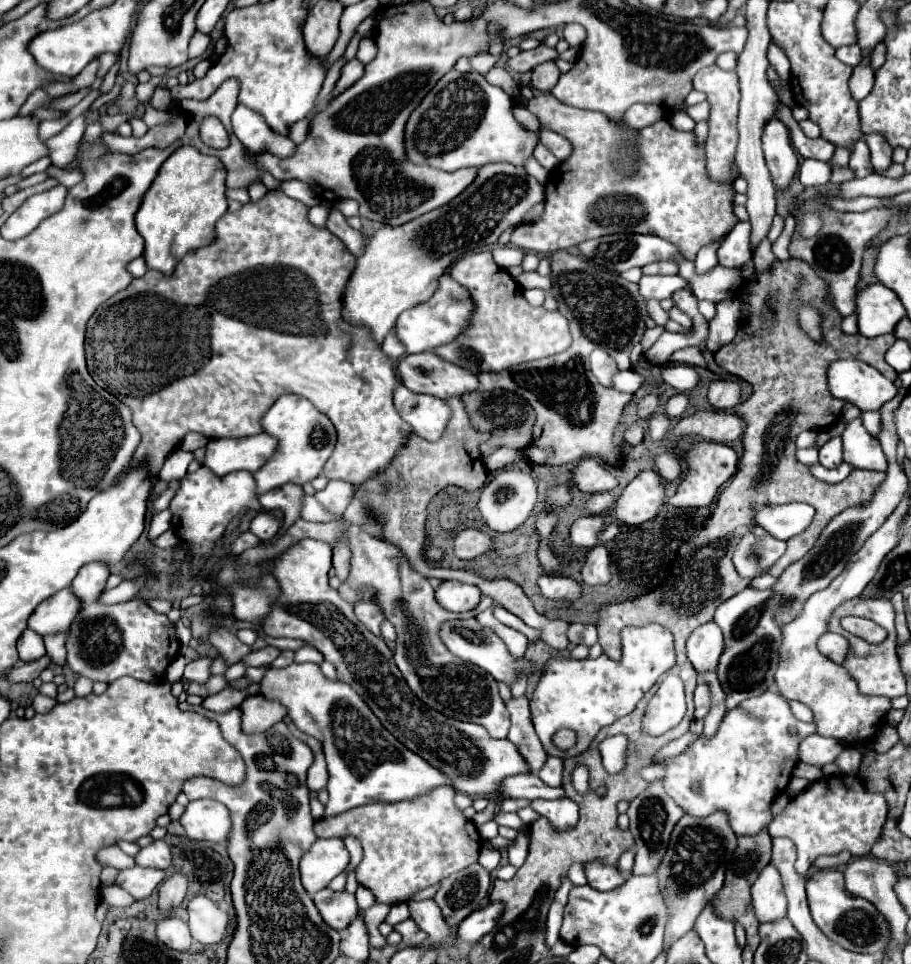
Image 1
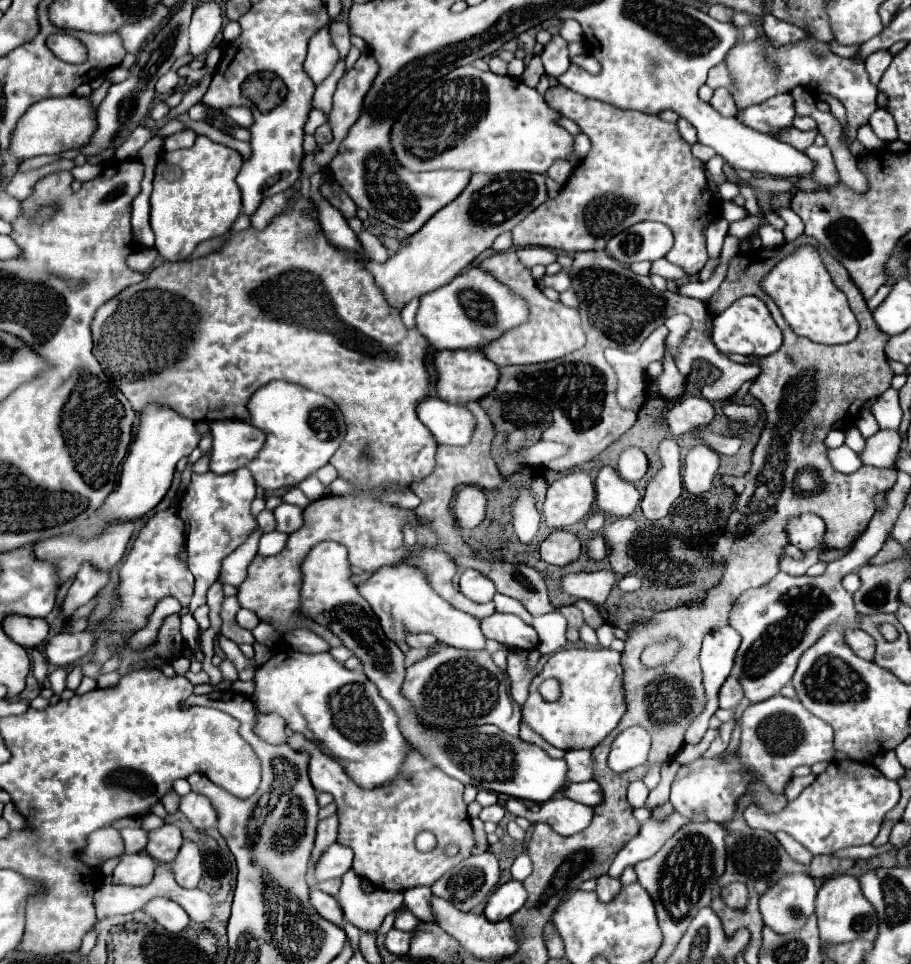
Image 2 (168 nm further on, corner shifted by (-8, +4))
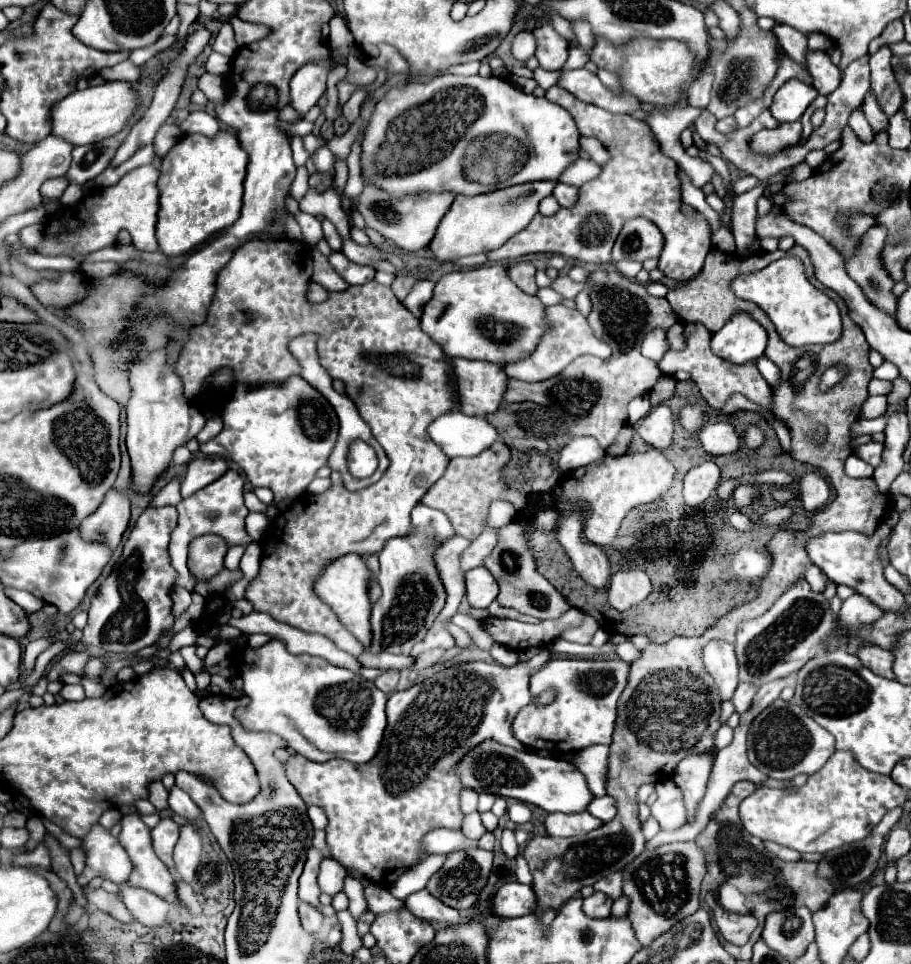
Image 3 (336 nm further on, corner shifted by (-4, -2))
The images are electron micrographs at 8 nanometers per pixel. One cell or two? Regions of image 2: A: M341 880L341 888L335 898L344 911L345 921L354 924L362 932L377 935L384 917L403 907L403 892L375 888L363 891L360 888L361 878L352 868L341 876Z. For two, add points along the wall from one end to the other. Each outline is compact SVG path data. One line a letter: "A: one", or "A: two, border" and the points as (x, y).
A: one

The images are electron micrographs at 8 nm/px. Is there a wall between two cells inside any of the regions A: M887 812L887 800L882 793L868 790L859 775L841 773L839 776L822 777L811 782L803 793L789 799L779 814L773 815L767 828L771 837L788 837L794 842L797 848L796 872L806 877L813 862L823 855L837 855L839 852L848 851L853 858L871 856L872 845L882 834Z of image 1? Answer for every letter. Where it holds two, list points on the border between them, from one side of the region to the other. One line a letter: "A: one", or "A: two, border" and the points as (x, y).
A: one

